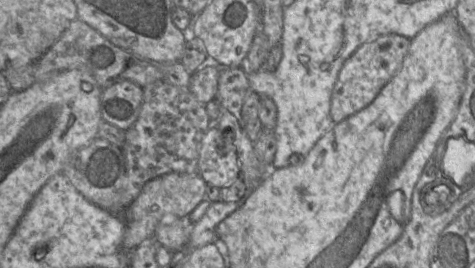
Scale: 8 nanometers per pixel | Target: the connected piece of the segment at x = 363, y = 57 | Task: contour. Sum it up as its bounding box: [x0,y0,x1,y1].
[330,34,411,123]

